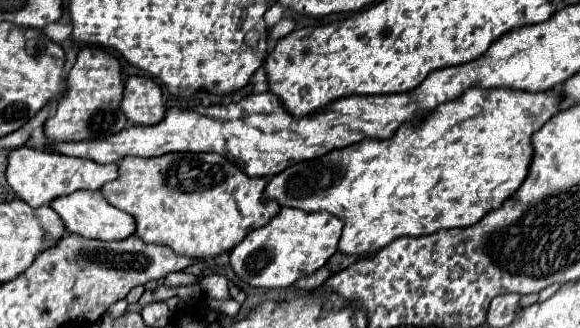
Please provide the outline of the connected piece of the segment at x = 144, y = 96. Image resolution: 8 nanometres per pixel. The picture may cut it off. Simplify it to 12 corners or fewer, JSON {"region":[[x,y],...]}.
{"region":[[130,77],[120,109],[128,121],[154,125],[164,119],[158,83]]}

